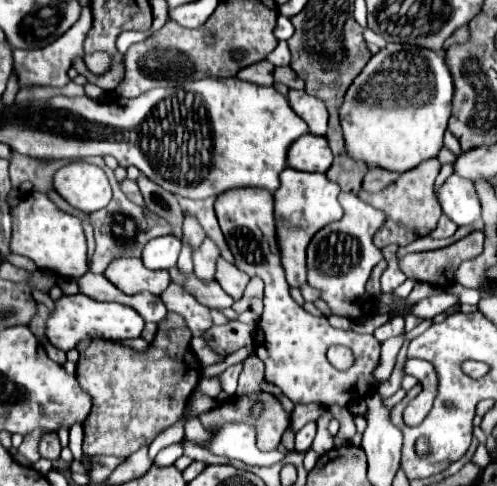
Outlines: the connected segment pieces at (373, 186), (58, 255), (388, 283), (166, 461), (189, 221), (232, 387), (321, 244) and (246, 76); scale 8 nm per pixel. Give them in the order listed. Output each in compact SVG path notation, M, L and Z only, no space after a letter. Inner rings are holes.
M371 166L363 178L363 190L365 192L381 192L397 176L399 176L397 172L389 172L389 170L381 170L381 168Z
M29 192L15 208L11 208L11 220L11 252L31 258L39 270L75 280L89 270L87 240L83 234L81 220L59 210L43 192Z
M395 244L383 248L383 256L385 256L385 260L387 260L387 270L385 270L383 276L381 276L381 288L383 288L383 292L393 292L397 286L401 286L401 284L407 280L407 276L403 276L403 272L401 272L399 266L397 266L395 250L397 250ZM389 250L391 250L391 254L387 254Z
M177 442L177 444L171 444L171 446L167 446L167 448L163 448L159 454L157 454L157 464L161 466L169 466L169 464L173 464L179 456L183 456L183 442Z
M185 216L185 222L183 222L183 240L191 244L191 248L195 250L205 238L205 232L203 228L199 228L199 222L195 220L195 216Z
M242 362L228 367L219 378L221 378L221 385L224 392L233 396L238 387L238 378L242 371Z
M341 194L339 204L343 206L343 212L345 212L343 218L321 228L313 236L313 240L309 242L309 248L307 248L307 284L313 286L315 290L319 290L319 298L329 306L333 316L358 320L359 316L369 316L372 313L371 308L374 302L370 301L372 297L365 290L365 282L369 280L369 274L371 274L371 260L379 260L379 248L373 244L373 236L383 226L385 216L377 208L359 200L357 194Z
M263 60L259 64L251 64L243 70L239 70L237 76L241 80L247 80L247 82L255 82L255 84L261 84L261 86L271 86L273 84L273 70L275 70L275 66L269 60Z

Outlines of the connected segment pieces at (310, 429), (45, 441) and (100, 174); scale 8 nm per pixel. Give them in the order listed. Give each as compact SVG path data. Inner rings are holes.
M305 424L305 426L297 432L297 438L295 438L295 450L297 450L297 452L305 452L305 450L311 446L311 442L313 442L313 438L315 438L315 430L317 430L315 424Z
M47 432L41 442L39 442L39 452L41 452L41 458L47 458L47 460L57 460L59 458L59 452L61 452L61 444L59 444L59 438L55 432Z
M83 160L59 168L53 176L53 186L65 202L85 214L105 208L111 200L111 186L105 172Z

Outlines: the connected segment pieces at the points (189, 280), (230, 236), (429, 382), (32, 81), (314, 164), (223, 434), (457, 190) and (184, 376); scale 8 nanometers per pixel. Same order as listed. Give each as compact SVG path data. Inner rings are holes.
M169 268L167 270L171 276L171 282L179 284L187 294L191 294L199 304L211 308L211 310L221 310L233 306L233 298L227 296L217 280L199 280L195 274L183 274L179 268Z
M235 188L235 192L223 192L215 200L215 212L219 226L225 234L225 240L235 256L235 266L249 276L259 276L265 282L265 308L259 320L259 336L261 344L255 344L255 354L265 362L265 380L275 384L287 398L291 398L295 404L321 404L321 406L349 406L357 398L363 398L369 390L379 388L379 380L373 378L375 368L379 366L379 354L381 354L381 344L373 334L357 334L357 332L345 332L345 330L335 330L325 316L311 316L307 314L291 296L289 296L289 284L285 280L283 266L279 262L279 248L275 242L275 218L273 218L273 194L267 192L265 188ZM333 344L345 344L353 350L355 354L355 364L347 370L341 372L331 366L327 360L325 352Z
M407 358L407 362L403 364L403 372L409 376L415 376L423 388L431 386L437 388L437 370L431 362L427 360L417 360L417 358Z
M83 6L81 8L81 20L69 28L59 40L55 40L53 44L49 44L47 48L37 48L31 52L23 52L23 50L13 50L15 56L15 74L17 74L17 82L19 88L31 88L31 86L55 86L55 88L63 88L69 82L67 70L71 68L71 60L75 56L83 54L83 40L87 30L91 28L91 8Z
M303 134L287 150L287 164L295 170L307 172L327 172L333 162L333 154L323 136Z
M225 424L221 430L213 432L213 442L203 444L213 454L227 456L229 460L239 460L247 466L273 466L285 458L281 452L261 452L255 446L255 430L249 424Z
M451 174L439 186L437 198L443 212L459 226L471 224L481 216L481 204L477 200L471 180L463 180L461 176Z
M169 312L167 320L159 324L159 336L139 354L127 346L113 344L105 338L89 338L77 344L79 350L79 362L77 362L77 382L79 386L91 396L93 406L83 422L83 452L87 456L119 456L127 458L133 452L137 452L141 446L149 446L157 434L161 434L165 428L175 424L183 408L187 404L187 398L197 388L201 380L201 364L195 360L195 354L191 352L191 330L185 324L185 318L179 314Z

